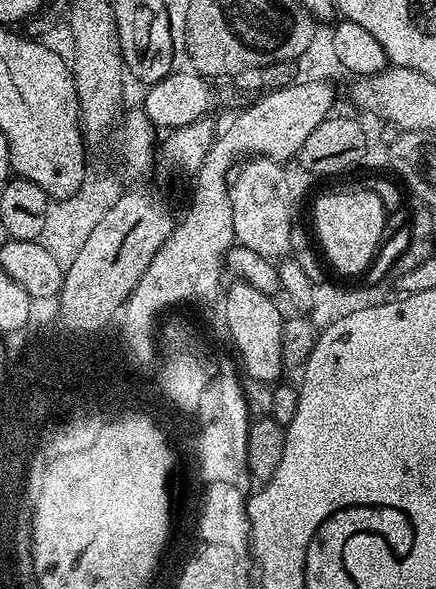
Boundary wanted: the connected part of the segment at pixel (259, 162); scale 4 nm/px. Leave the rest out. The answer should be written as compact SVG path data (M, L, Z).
M255 156L246 159L238 170L228 187L236 241L263 258L279 260L286 257L293 248L291 238L295 233L295 227L292 208L295 199L289 188L284 165L271 158Z

